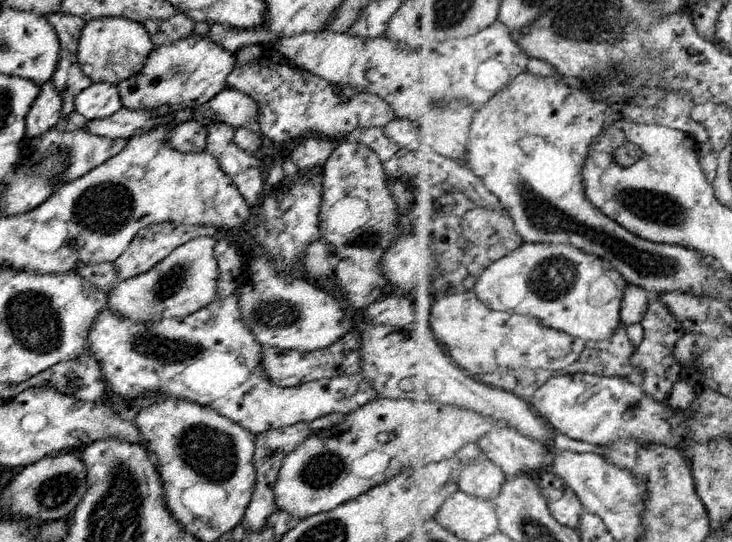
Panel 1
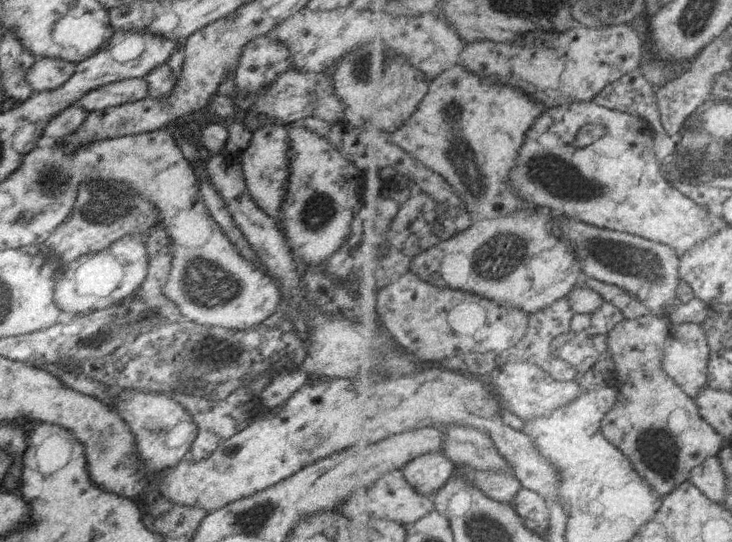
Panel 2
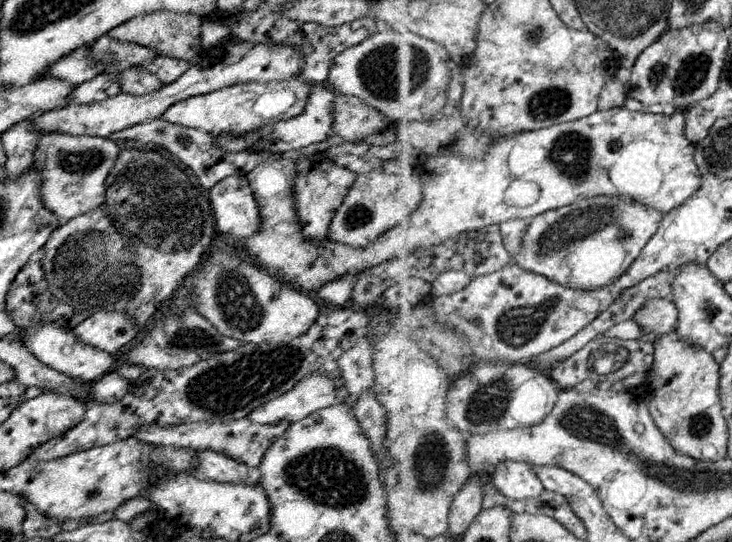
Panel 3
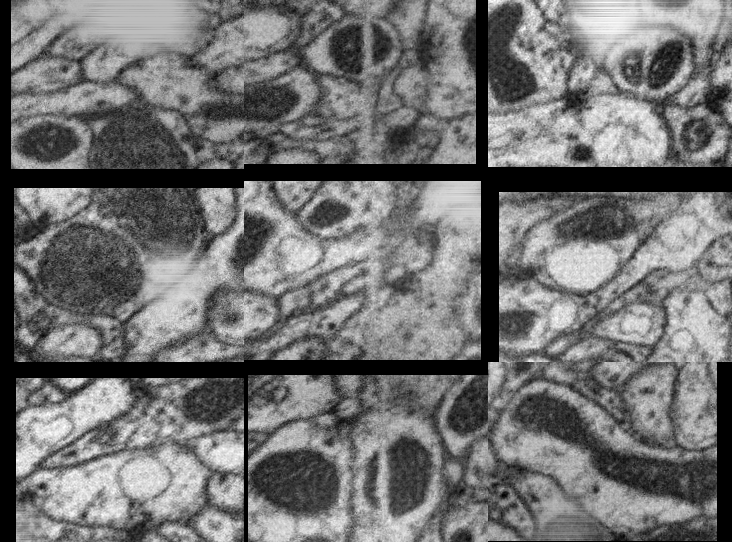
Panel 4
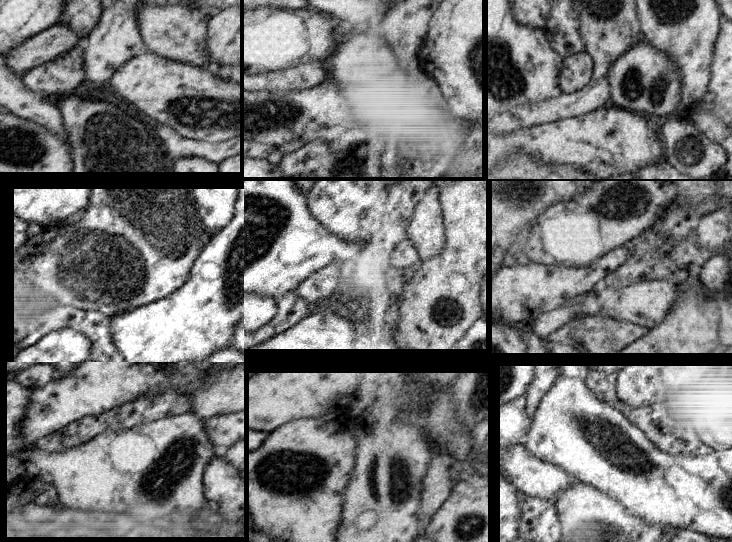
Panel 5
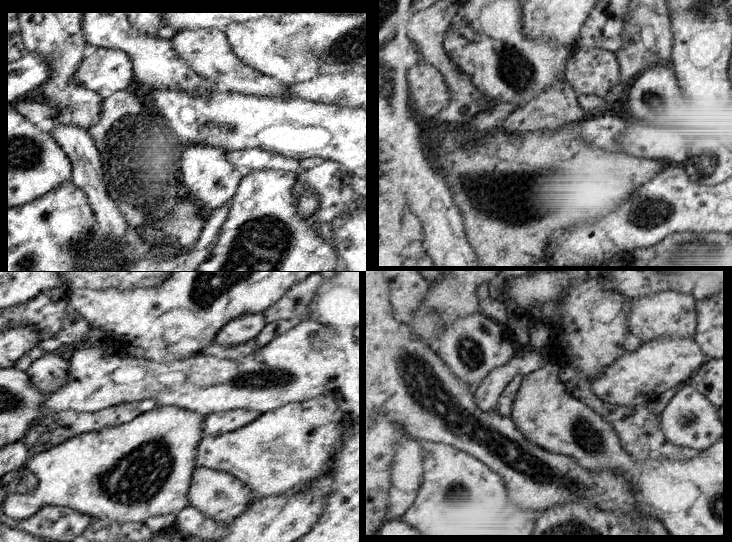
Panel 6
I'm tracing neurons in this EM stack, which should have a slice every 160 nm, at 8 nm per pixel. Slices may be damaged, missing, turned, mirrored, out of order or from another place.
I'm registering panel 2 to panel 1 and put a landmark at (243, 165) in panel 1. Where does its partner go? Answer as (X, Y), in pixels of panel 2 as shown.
(193, 143)

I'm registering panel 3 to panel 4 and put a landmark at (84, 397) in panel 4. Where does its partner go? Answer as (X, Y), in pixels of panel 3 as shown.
(95, 386)

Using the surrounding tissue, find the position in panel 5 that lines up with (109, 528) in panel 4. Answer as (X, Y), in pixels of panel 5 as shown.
(101, 505)

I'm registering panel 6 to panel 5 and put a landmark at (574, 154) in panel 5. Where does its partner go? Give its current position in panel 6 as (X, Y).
(591, 156)

